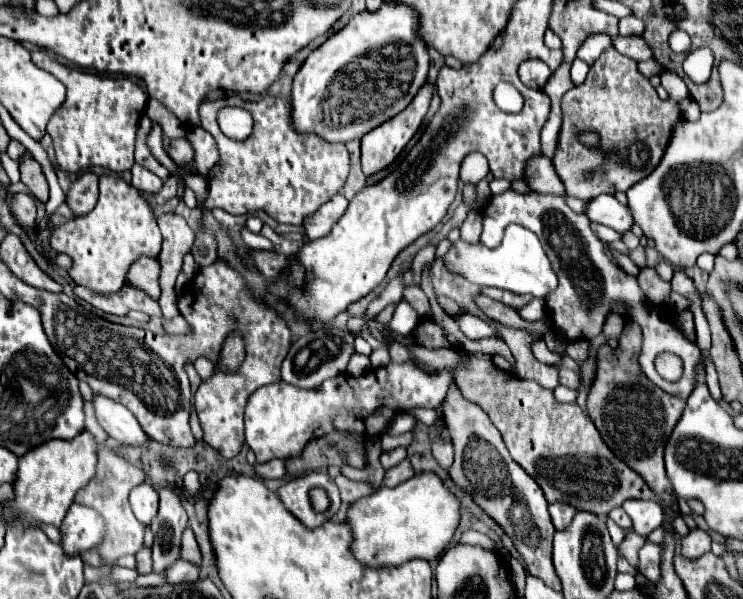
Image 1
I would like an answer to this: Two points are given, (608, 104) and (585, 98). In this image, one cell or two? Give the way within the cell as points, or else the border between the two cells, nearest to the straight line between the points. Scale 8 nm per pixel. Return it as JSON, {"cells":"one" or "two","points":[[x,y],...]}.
{"cells":"one","points":[[598,104]]}

